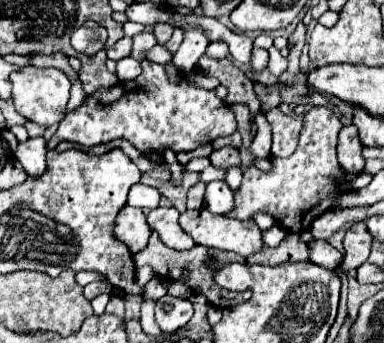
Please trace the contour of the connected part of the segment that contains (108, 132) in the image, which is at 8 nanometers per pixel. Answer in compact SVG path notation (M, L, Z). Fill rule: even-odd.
M147 59L141 61L141 65L143 71L135 81L119 83L107 91L101 89L95 95L89 95L85 105L67 113L47 147L53 149L63 139L93 147L97 143L123 137L131 141L141 153L149 153L153 149L163 151L165 147L171 147L177 153L191 151L207 141L213 141L215 137L231 135L237 129L235 113L223 105L214 90L191 87L185 79L175 85L167 79L163 65Z

